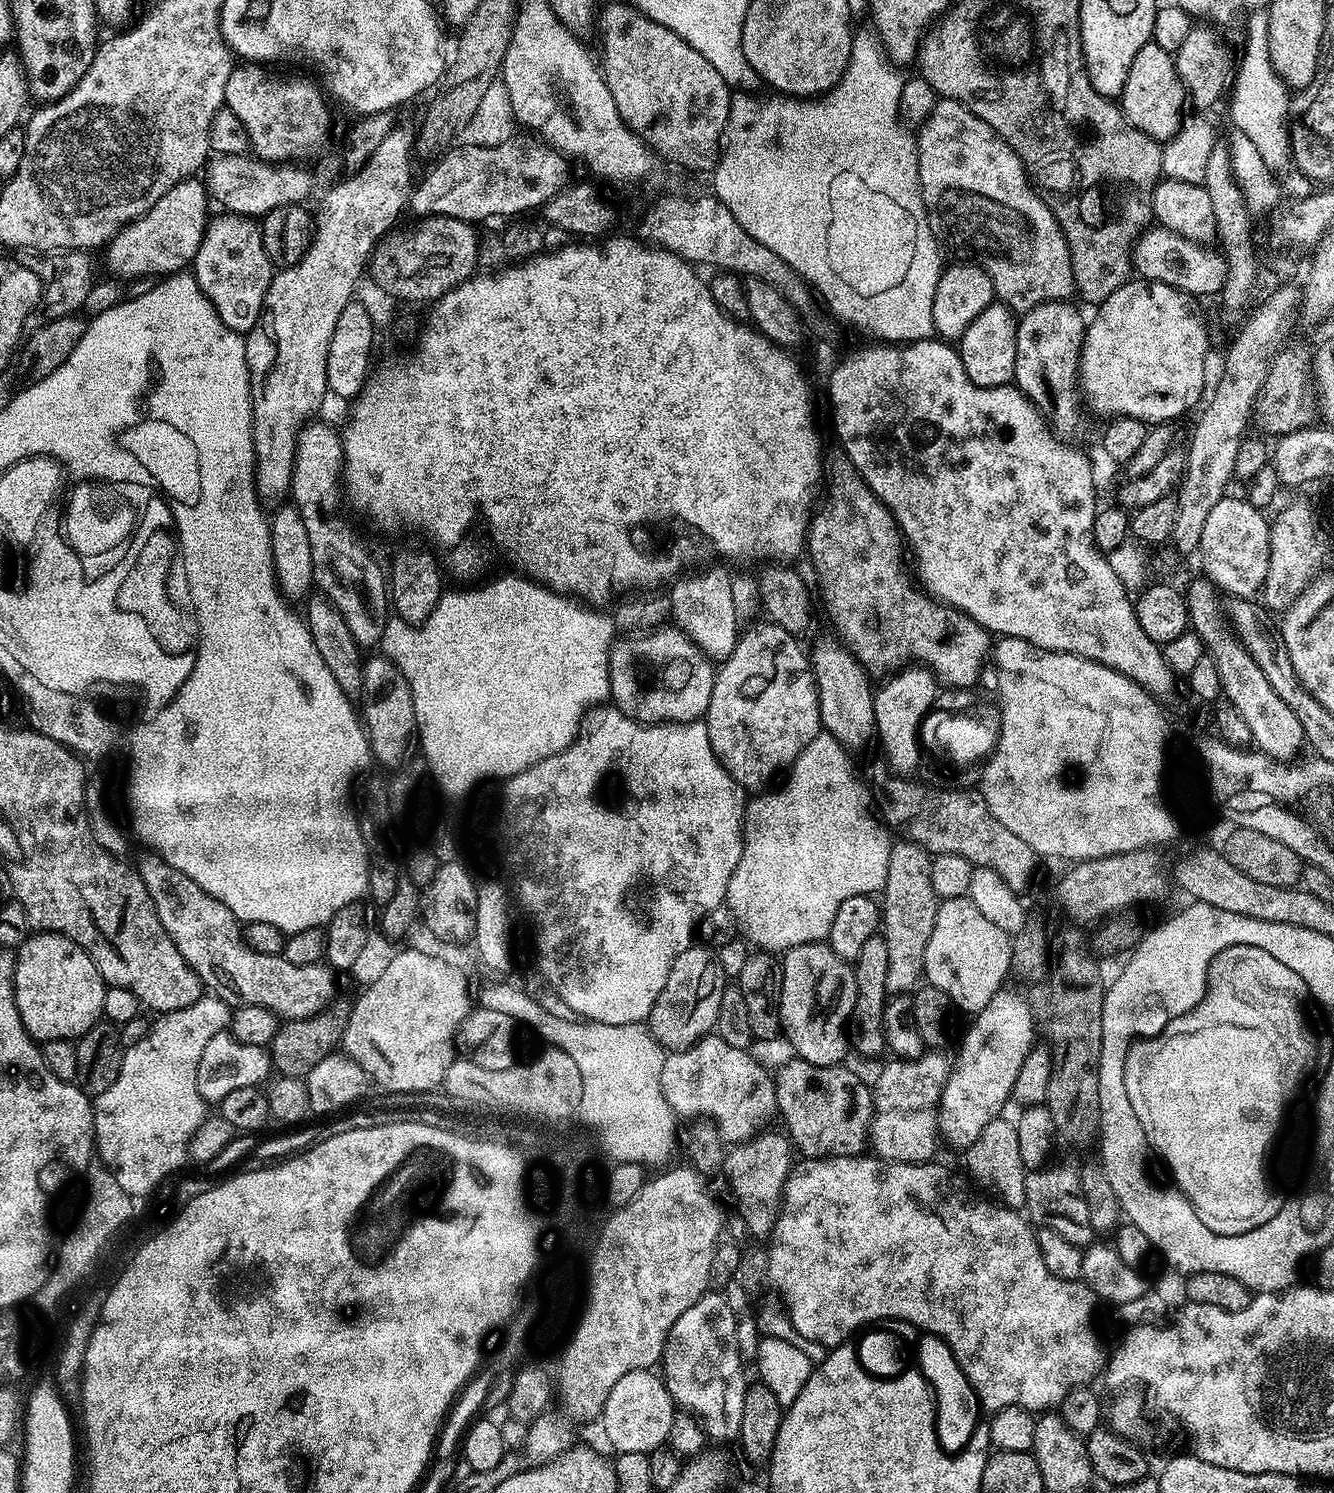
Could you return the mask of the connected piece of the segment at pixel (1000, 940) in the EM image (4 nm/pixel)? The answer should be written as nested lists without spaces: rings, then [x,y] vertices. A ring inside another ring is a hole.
[[[967,896],[940,900],[934,930],[931,931],[930,942],[926,945],[923,979],[931,987],[942,990],[949,996],[959,1011],[961,1008],[967,1014],[981,1012],[986,1002],[990,1002],[990,998],[994,998],[994,994],[998,994],[998,990],[1005,987],[1007,980],[1004,979],[1012,968],[1012,960],[1014,964],[1014,952],[1012,956],[1012,944],[1008,940],[1011,940],[1009,933],[998,930],[998,926],[989,922],[983,916],[982,910],[978,910],[978,906],[974,906],[974,902]]]

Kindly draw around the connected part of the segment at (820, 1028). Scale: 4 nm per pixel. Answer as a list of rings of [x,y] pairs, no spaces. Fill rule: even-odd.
[[[817,942],[794,946],[783,953],[780,972],[780,1026],[783,1035],[792,1044],[795,1055],[814,1066],[839,1065],[848,1048],[850,1052],[850,1040],[846,1032],[844,1036],[844,1027],[847,1024],[849,1027],[856,1005],[856,973],[853,965],[842,959],[827,942]]]

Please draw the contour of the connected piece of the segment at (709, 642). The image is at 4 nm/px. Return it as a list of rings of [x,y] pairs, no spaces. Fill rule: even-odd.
[[[704,568],[701,572],[683,576],[671,585],[671,619],[677,627],[692,637],[713,661],[723,662],[734,650],[742,628],[742,624],[736,621],[736,592],[732,589],[732,580],[724,568]]]

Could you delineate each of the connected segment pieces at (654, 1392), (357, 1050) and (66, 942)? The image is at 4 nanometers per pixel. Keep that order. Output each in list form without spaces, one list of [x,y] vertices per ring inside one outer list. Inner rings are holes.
[[[649,1369],[628,1371],[618,1378],[610,1390],[600,1423],[615,1453],[642,1453],[657,1451],[667,1443],[669,1432],[676,1421],[676,1407],[663,1381]]]
[[[408,948],[397,956],[388,960],[388,965],[372,980],[372,985],[361,994],[352,1004],[352,1013],[346,1022],[346,1030],[342,1041],[342,1048],[346,1055],[361,1067],[365,1077],[369,1081],[376,1080],[380,1088],[388,1092],[428,1092],[431,1088],[439,1089],[446,1078],[446,1070],[452,1065],[454,1059],[454,1041],[460,1023],[468,1016],[470,1004],[468,1004],[468,980],[448,960],[440,956],[431,956],[428,952],[419,952],[416,948]]]
[[[36,932],[20,945],[15,953],[16,973],[12,985],[16,988],[16,1005],[18,1014],[22,1018],[26,1030],[33,1040],[43,1042],[46,1040],[77,1041],[84,1036],[95,1024],[101,1023],[104,1011],[102,998],[104,997],[105,983],[98,966],[78,946],[76,941],[64,936],[61,932]]]

